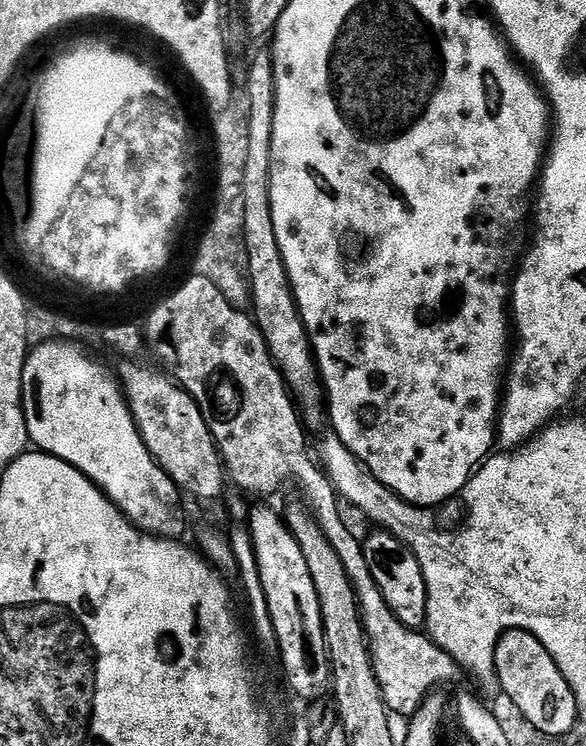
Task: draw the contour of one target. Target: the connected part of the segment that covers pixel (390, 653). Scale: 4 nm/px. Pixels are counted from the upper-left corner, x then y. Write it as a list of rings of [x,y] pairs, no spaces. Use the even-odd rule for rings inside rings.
[[[355,531],[351,534],[334,534],[330,546],[342,560],[346,574],[356,591],[356,605],[360,608],[360,618],[364,622],[364,635],[368,638],[368,651],[372,653],[372,669],[380,683],[384,695],[384,704],[389,713],[396,712],[403,718],[411,718],[420,708],[426,696],[441,686],[448,686],[458,673],[458,665],[452,661],[450,654],[442,651],[423,631],[408,628],[386,606],[378,582],[366,566],[366,554],[361,537]]]

